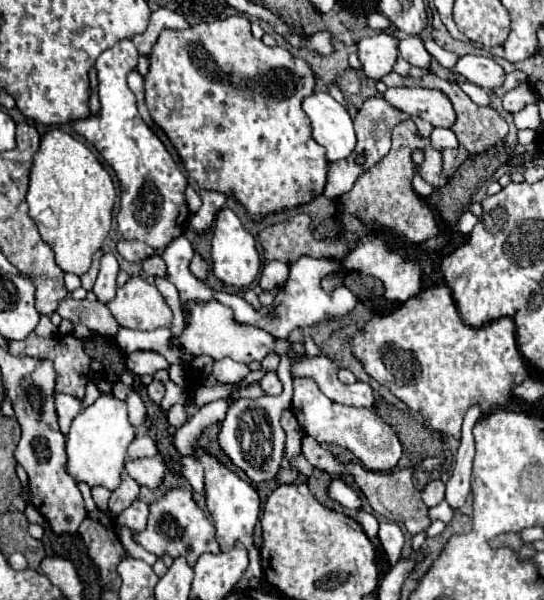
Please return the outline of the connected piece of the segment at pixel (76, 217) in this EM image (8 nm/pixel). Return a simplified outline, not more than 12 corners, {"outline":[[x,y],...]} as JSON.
{"outline":[[42,137],[28,215],[64,273],[110,231],[116,189],[82,141]]}

